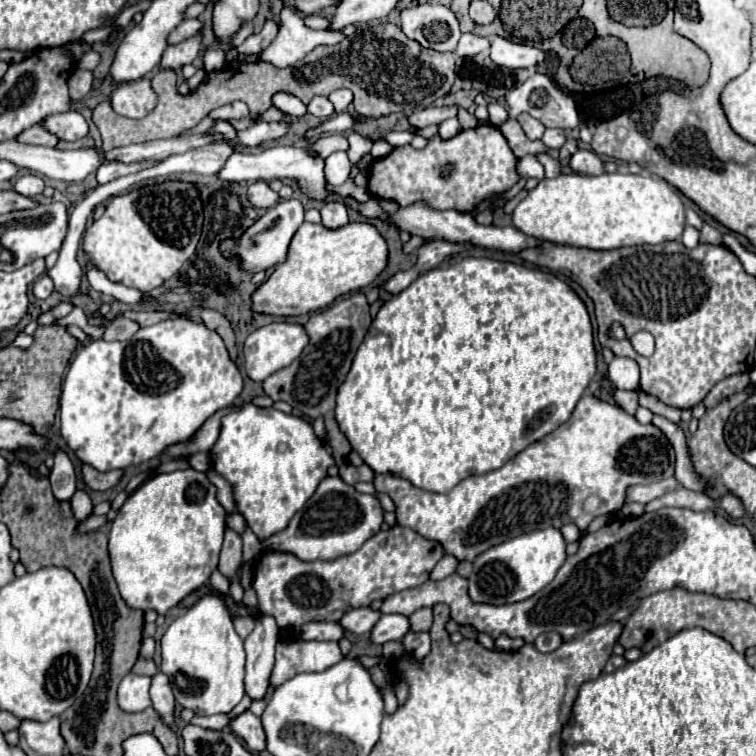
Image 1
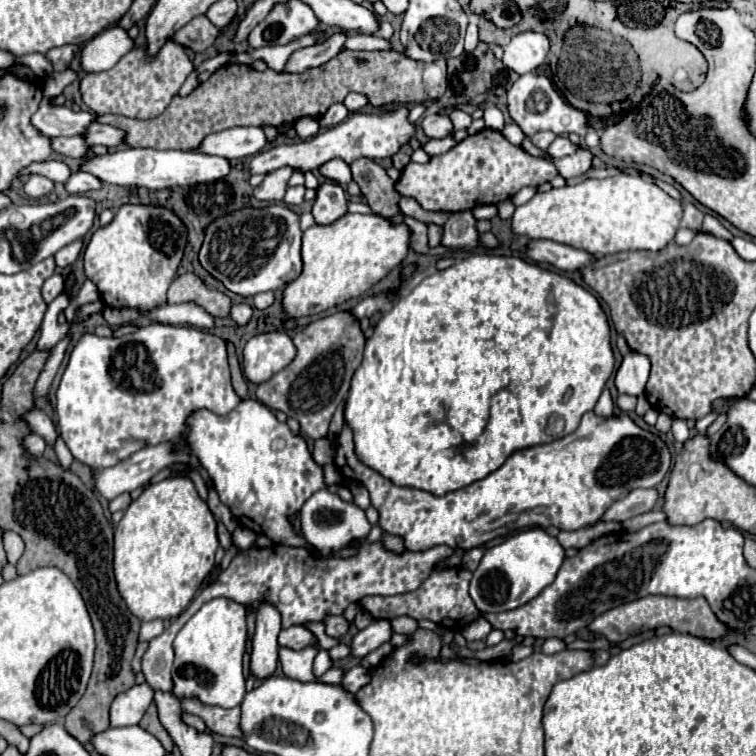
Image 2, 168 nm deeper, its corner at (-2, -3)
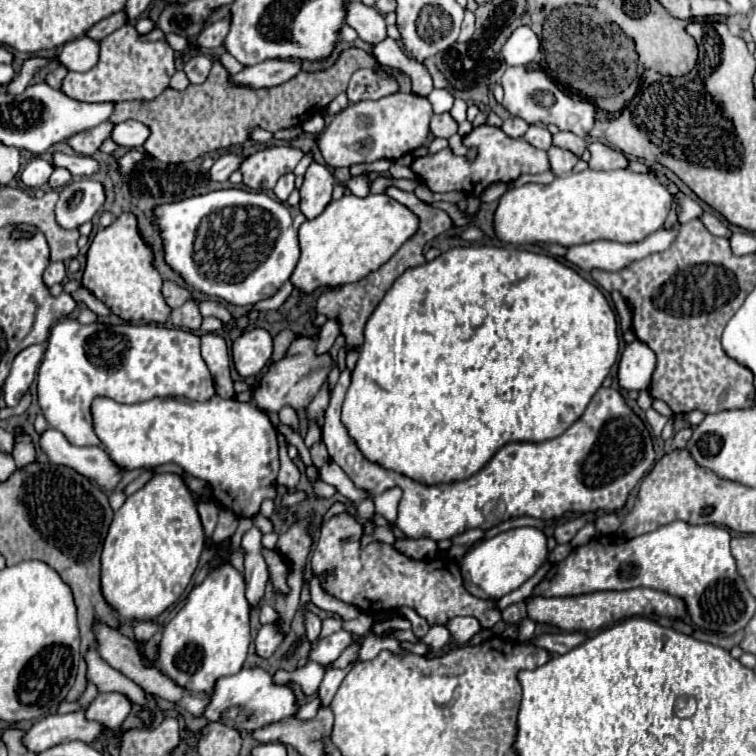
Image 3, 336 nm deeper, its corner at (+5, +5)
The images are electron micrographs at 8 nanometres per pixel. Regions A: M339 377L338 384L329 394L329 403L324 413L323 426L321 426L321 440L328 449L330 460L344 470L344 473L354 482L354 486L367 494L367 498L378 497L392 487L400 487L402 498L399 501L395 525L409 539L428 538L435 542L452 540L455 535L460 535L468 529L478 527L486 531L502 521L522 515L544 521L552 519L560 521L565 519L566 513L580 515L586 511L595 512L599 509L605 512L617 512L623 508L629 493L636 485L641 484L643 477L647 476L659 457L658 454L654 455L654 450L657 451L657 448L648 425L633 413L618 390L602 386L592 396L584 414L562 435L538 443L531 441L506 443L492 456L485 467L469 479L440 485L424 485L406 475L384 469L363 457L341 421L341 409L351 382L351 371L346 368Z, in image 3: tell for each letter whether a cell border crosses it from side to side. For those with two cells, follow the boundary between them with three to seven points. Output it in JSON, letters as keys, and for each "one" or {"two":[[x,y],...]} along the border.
{"A":"one"}

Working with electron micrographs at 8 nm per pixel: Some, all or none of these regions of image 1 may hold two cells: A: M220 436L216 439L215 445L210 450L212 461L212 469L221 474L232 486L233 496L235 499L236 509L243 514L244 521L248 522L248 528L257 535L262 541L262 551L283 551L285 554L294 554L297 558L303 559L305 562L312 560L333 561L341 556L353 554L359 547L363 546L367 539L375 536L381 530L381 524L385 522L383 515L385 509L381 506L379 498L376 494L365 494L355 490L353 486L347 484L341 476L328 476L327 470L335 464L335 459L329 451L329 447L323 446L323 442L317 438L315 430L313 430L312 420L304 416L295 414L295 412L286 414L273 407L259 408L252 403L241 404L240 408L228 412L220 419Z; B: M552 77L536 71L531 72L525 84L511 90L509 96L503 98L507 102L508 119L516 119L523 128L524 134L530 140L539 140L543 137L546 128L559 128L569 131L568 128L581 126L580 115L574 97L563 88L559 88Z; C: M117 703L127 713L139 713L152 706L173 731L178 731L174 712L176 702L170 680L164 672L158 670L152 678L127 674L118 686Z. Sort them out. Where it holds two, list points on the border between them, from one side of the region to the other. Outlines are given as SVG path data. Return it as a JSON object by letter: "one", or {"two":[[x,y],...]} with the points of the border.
{"A":{"two":[[327,476],[318,484],[307,502],[290,518],[286,525],[262,541]]},"B":{"two":[[516,119],[522,112],[526,112],[538,119],[546,127]]},"C":{"two":[[152,678],[149,682],[149,698],[152,705]]}}

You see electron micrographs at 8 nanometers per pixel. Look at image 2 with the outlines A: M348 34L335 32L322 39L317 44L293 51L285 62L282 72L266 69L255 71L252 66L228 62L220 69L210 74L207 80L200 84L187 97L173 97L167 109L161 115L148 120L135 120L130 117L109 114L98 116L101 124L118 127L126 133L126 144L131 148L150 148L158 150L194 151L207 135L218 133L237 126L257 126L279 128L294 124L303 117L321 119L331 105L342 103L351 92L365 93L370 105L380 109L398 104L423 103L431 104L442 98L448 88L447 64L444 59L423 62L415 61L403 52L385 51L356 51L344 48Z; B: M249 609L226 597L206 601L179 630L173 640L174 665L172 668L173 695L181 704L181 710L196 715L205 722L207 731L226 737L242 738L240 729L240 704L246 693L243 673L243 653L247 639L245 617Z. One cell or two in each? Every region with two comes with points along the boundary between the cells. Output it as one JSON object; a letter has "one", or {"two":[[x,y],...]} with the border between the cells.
{"A":{"two":[[344,48],[335,56],[314,68],[309,68],[300,73],[281,72]]},"B":{"two":[[178,698],[194,696],[206,704],[225,708],[239,706]]}}

